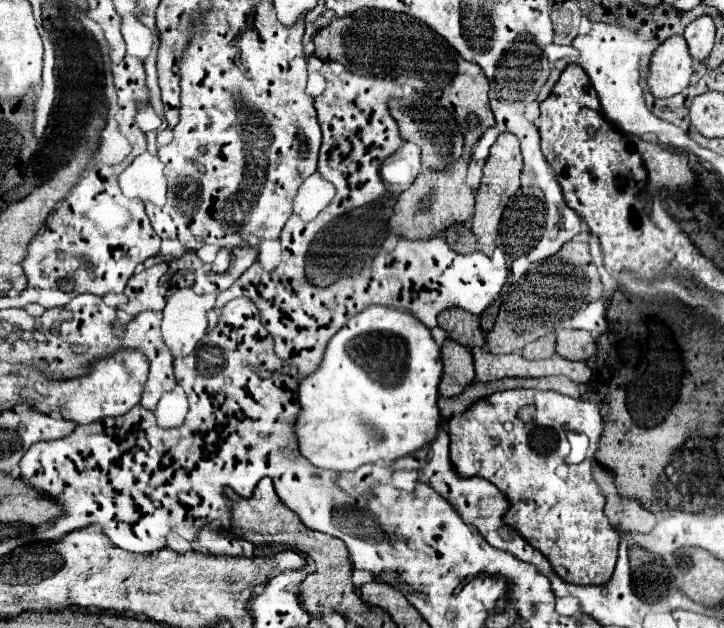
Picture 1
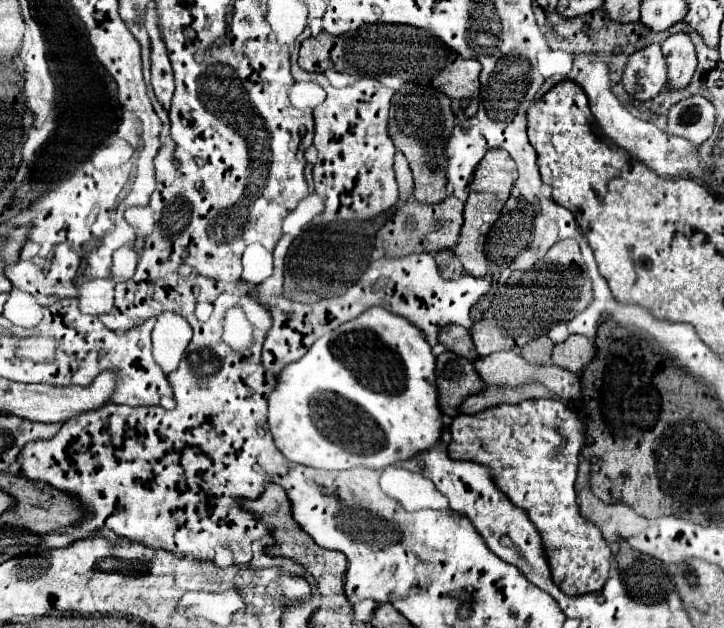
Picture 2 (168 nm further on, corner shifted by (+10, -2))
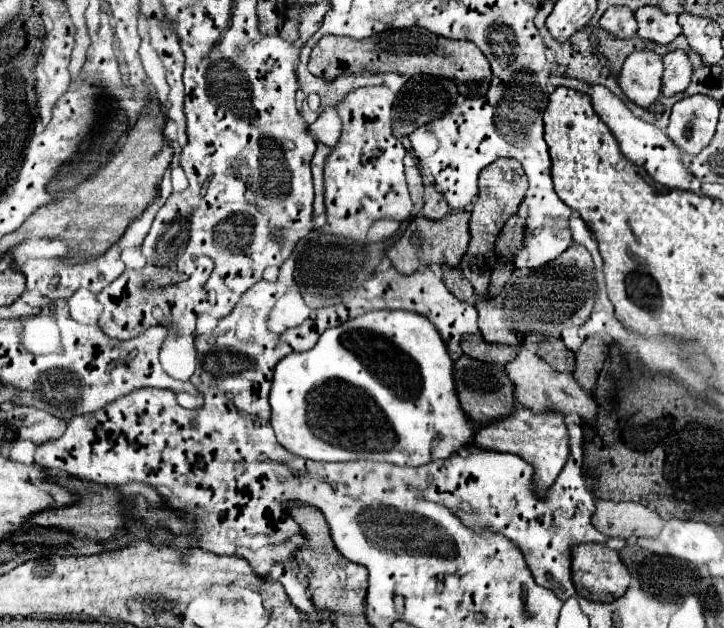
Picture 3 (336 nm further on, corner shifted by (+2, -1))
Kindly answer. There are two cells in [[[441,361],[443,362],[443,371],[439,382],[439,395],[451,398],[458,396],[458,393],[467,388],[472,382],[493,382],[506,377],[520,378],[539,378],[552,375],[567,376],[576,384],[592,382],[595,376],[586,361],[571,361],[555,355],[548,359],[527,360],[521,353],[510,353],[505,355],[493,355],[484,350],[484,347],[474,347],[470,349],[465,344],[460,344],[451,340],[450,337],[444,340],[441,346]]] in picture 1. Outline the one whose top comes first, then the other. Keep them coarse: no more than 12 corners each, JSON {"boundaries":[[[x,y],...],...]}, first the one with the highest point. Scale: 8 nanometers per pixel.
{"boundaries":[[[446,338],[439,395],[458,396],[475,382],[472,351]],[[471,351],[475,381],[561,375],[592,382],[586,361],[559,355],[527,360],[521,352]]]}

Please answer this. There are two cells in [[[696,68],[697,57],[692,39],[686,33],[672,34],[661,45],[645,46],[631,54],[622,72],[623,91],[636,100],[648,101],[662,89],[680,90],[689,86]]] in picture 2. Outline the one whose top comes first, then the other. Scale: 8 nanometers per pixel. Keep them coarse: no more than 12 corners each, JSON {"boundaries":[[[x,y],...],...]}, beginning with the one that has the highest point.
{"boundaries":[[[686,33],[661,44],[667,64],[666,88],[690,85],[696,50]],[[661,45],[635,51],[622,72],[623,91],[648,101],[666,88]]]}

